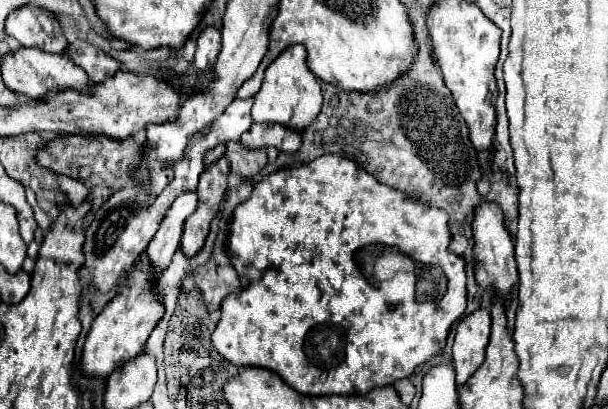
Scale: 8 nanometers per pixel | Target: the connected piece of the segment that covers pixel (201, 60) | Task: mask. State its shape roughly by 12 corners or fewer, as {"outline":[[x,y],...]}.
{"outline":[[206,25],[196,43],[194,65],[200,71],[216,61],[220,29]]}

